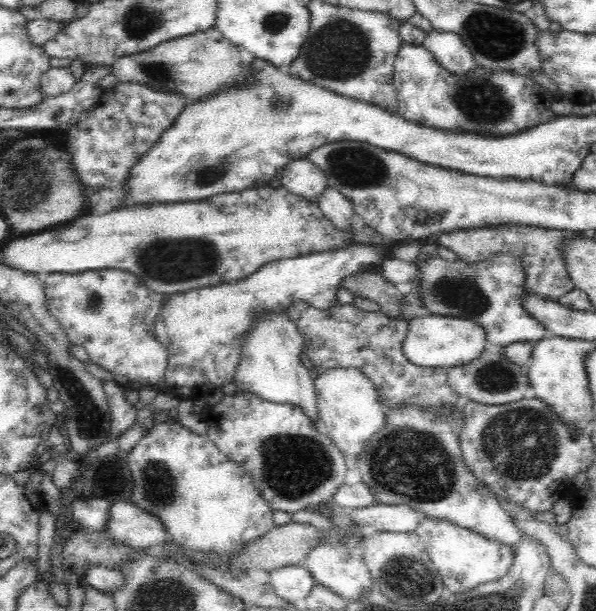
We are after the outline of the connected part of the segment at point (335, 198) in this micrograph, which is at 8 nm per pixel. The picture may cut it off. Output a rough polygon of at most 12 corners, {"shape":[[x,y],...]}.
{"shape":[[326,187],[317,205],[339,230],[352,228],[352,203]]}

